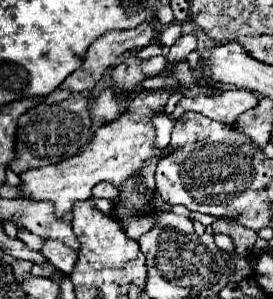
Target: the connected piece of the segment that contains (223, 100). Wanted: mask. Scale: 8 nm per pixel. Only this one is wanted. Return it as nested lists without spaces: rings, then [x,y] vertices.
[[[217,85],[217,95],[213,97],[195,97],[195,99],[181,99],[173,111],[173,119],[181,117],[183,113],[195,111],[205,117],[211,117],[213,121],[221,121],[227,127],[237,125],[237,117],[253,107],[257,107],[255,93],[243,91],[243,89],[221,89]]]

